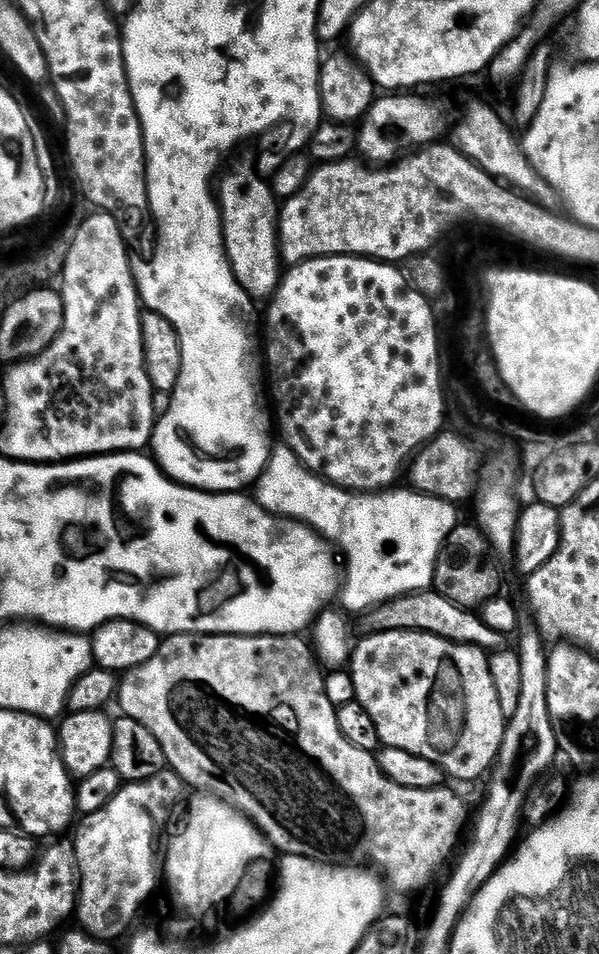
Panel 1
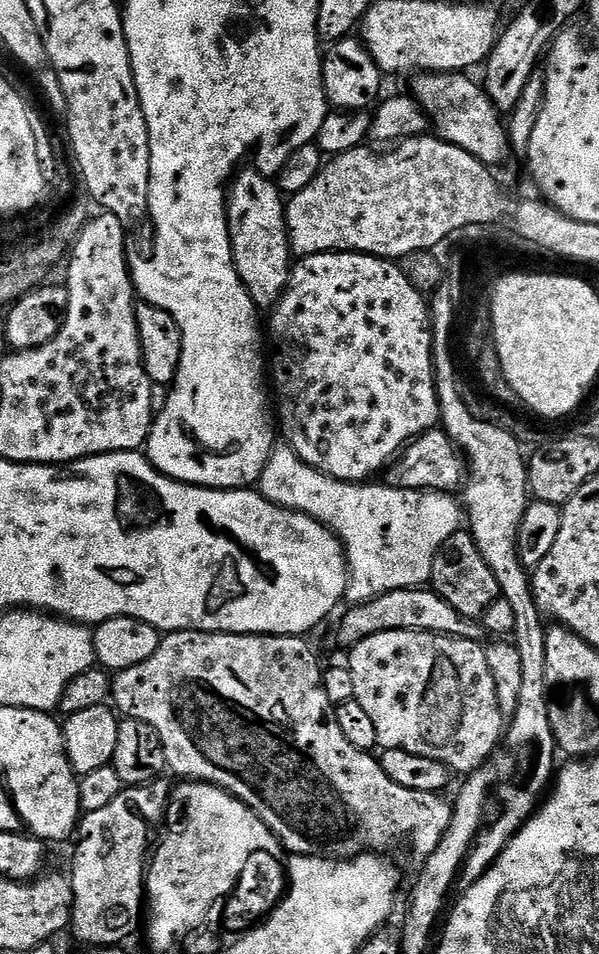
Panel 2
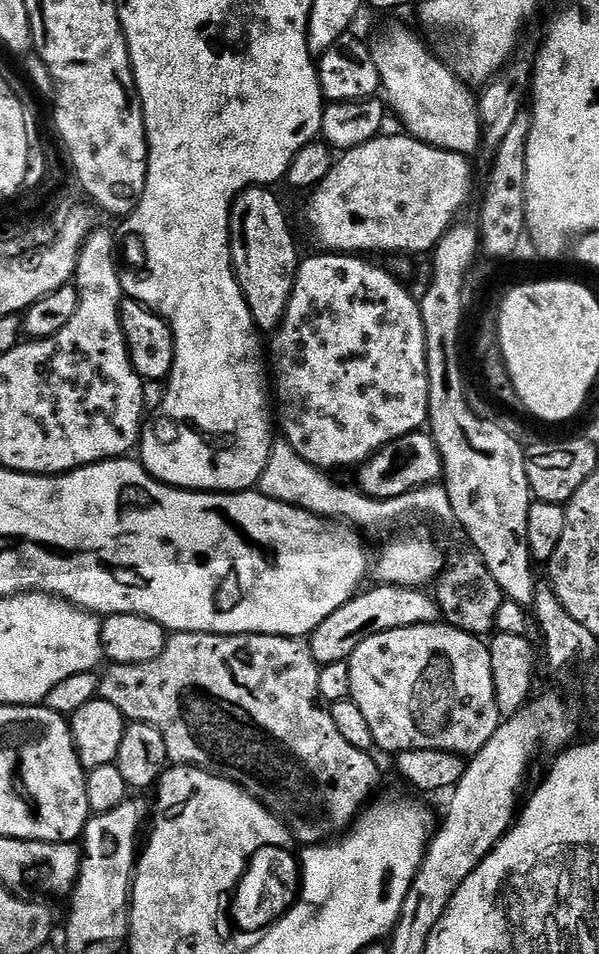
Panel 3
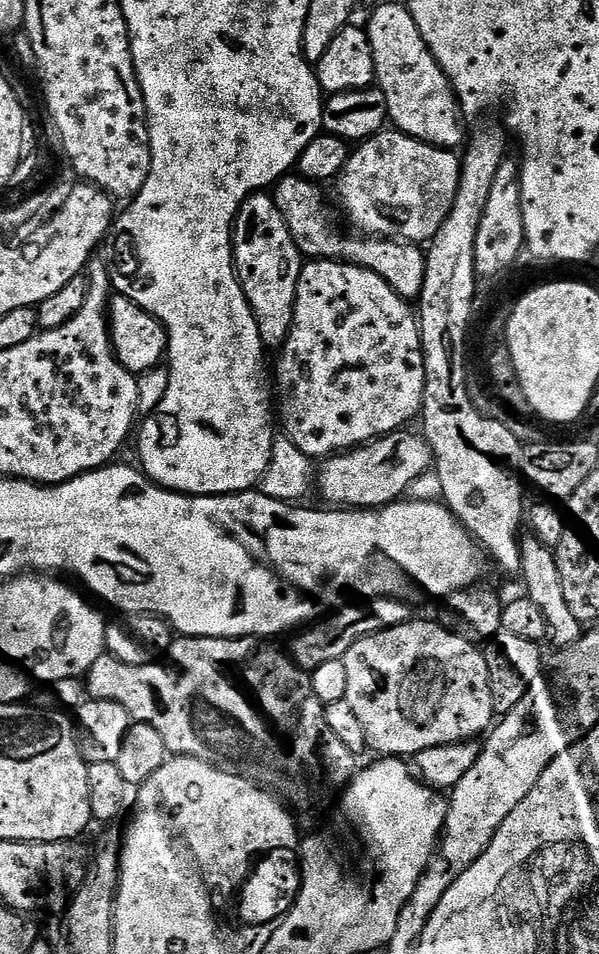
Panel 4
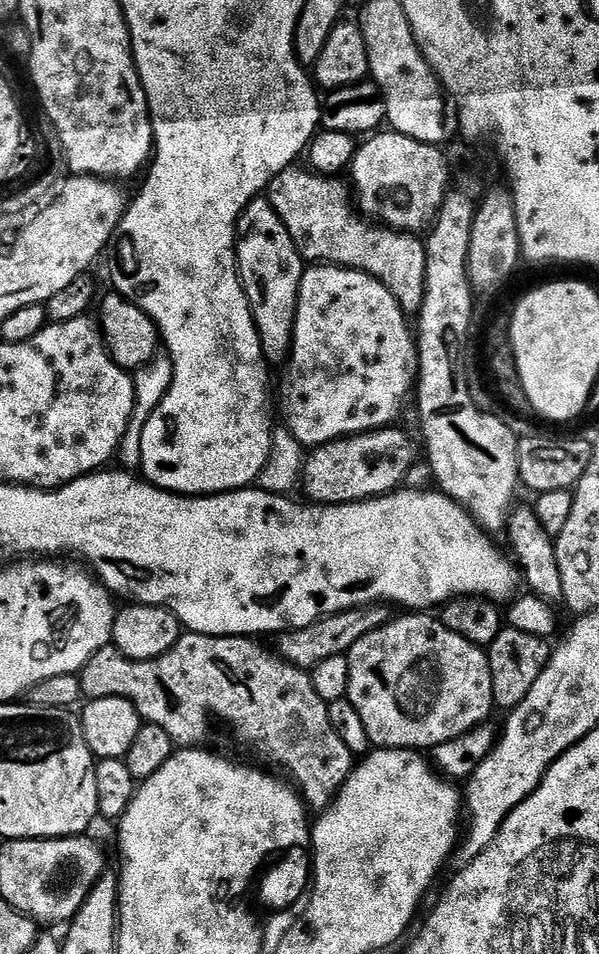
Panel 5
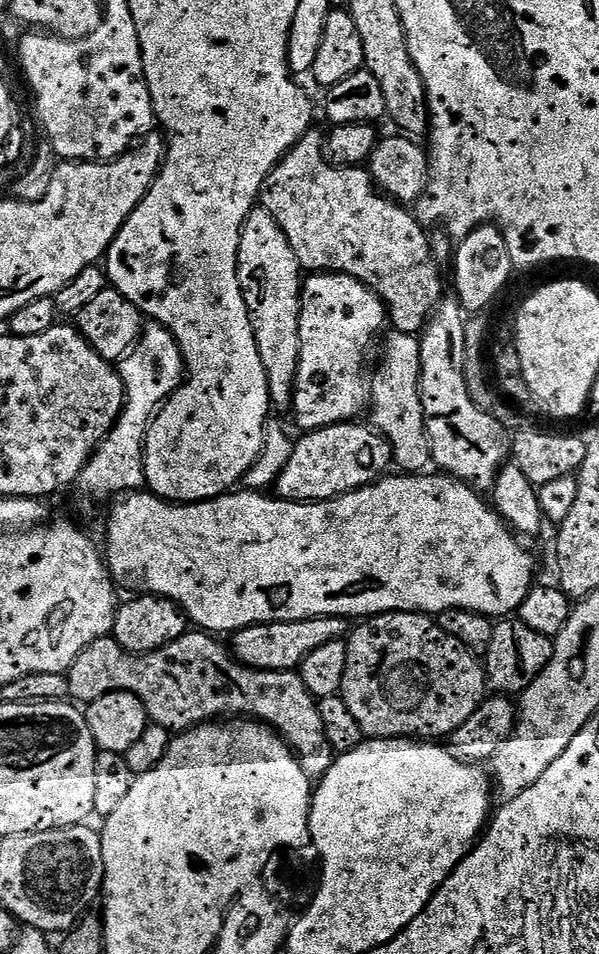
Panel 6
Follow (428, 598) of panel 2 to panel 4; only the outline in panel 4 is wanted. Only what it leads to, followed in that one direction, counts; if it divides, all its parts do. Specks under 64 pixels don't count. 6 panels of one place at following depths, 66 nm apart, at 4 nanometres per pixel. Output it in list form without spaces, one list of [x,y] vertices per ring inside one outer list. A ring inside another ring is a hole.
[[[374,596],[371,600],[349,603],[324,618],[329,618],[329,620],[321,619],[311,626],[297,631],[291,637],[293,640],[290,655],[305,670],[317,668],[324,665],[325,662],[343,660],[344,655],[350,650],[350,646],[354,646],[354,642],[358,642],[375,632],[381,632],[394,626],[402,626],[407,620],[413,619],[414,612],[408,603],[407,599],[395,596]]]

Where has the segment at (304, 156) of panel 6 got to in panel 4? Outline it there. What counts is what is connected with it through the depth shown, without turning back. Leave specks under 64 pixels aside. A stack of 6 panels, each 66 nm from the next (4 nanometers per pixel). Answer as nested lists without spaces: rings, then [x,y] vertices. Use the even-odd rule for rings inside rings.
[[[289,174],[274,185],[274,199],[278,210],[286,218],[286,226],[298,246],[301,257],[322,260],[343,260],[345,264],[356,264],[359,268],[378,274],[402,299],[419,301],[424,285],[425,249],[418,244],[409,244],[395,238],[381,238],[367,234],[343,236],[319,183],[305,180],[299,174]]]

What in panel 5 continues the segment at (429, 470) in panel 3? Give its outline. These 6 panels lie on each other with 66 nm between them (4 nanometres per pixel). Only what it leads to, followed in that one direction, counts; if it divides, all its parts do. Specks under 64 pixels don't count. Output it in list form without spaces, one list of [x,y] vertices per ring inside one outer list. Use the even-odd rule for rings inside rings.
[[[394,426],[379,430],[360,432],[357,436],[342,436],[311,449],[302,467],[302,488],[313,504],[353,504],[356,500],[370,500],[374,496],[384,496],[397,491],[405,483],[412,468],[412,446]]]

